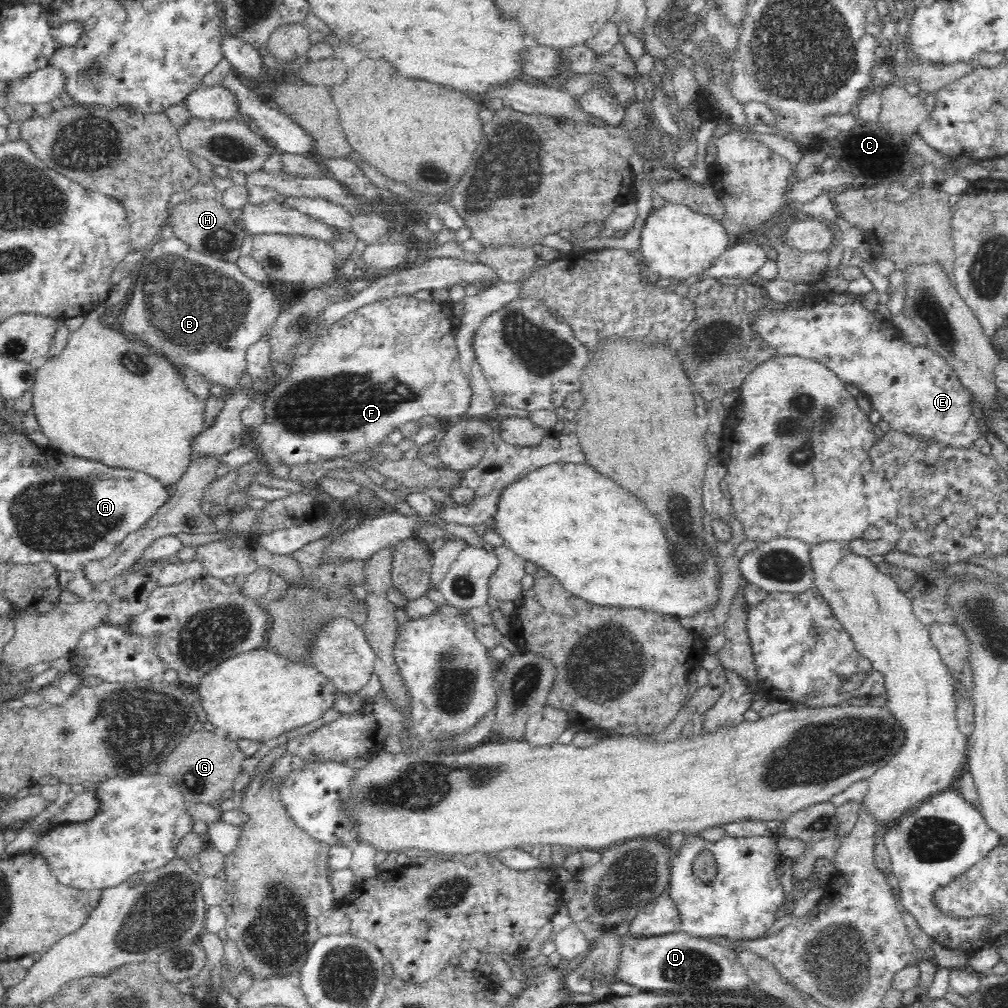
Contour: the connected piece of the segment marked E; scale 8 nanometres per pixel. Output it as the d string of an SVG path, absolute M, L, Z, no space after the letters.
M847 291L830 294L816 306L793 308L788 305L784 313L763 315L758 322L754 322L758 335L776 348L778 355L813 358L833 370L842 380L860 388L870 400L872 409L881 414L881 420L888 422L891 430L909 434L918 440L940 442L954 448L973 448L984 428L974 413L976 402L973 394L962 384L954 367L941 354L928 347L907 343L896 335L892 337L892 330L887 343L886 334L880 328L882 326L878 314L866 310L862 305L862 298Z

